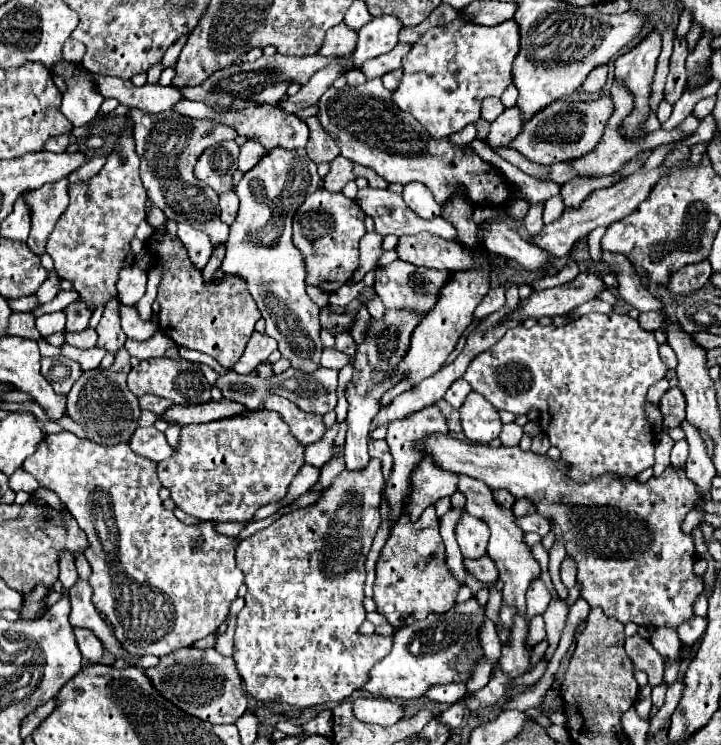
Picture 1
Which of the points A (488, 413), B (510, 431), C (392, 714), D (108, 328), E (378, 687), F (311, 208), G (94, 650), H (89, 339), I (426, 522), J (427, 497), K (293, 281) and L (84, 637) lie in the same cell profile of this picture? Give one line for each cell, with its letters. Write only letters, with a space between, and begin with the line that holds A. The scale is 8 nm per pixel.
A
B
C
D
E
F
G L
H
I
J
K

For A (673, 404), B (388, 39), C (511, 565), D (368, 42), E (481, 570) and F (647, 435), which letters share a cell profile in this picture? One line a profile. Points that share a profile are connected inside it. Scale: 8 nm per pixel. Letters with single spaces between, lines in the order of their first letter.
A
B D
C
E
F

